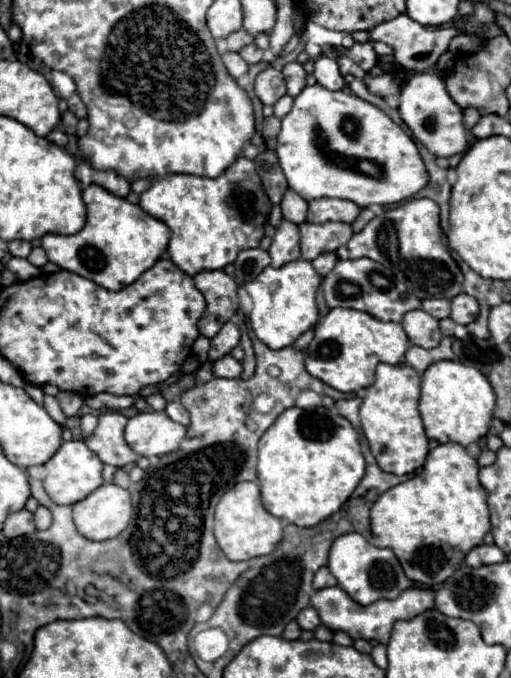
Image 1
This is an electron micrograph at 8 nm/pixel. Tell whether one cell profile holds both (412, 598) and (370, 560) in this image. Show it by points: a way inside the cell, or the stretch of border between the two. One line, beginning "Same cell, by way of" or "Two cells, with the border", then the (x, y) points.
Two cells, with the border (338, 586), (359, 605), (365, 606), (379, 602), (379, 599), (393, 600), (399, 598), (403, 591), (415, 585)

